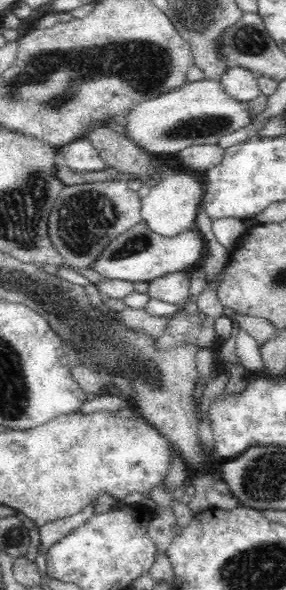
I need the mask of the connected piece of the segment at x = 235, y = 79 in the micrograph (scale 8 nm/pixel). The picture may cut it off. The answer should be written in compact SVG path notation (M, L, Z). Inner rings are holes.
M228 66L220 74L219 82L228 96L241 101L243 104L250 104L254 98L261 94L257 76L243 66Z

